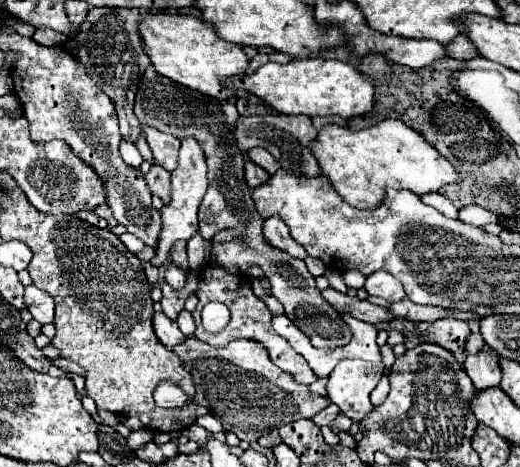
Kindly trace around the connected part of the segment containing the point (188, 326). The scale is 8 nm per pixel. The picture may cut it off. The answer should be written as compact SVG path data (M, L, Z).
M183 309L183 311L179 313L179 317L177 317L177 325L179 325L179 329L181 329L185 335L193 335L193 333L195 333L195 321L193 321L191 311Z

